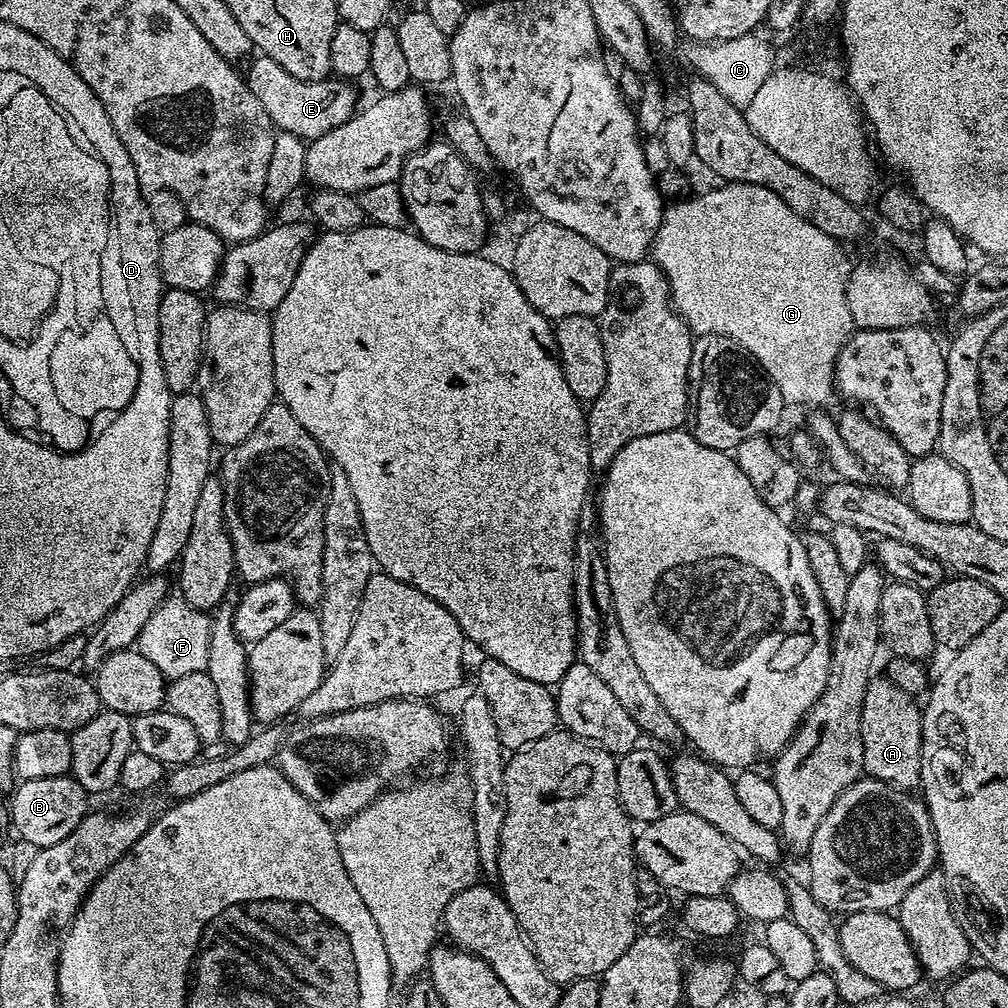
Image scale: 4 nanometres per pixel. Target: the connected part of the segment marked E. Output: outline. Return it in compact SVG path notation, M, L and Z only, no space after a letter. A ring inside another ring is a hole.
M263 54L257 55L252 62L246 71L250 90L254 98L262 102L262 110L270 114L273 128L281 132L289 132L300 140L311 142L322 138L322 134L330 134L330 130L342 126L342 122L349 120L358 111L356 92L352 89L355 87L347 80L299 80L294 78L294 74L286 74L286 70L282 70L274 58Z

